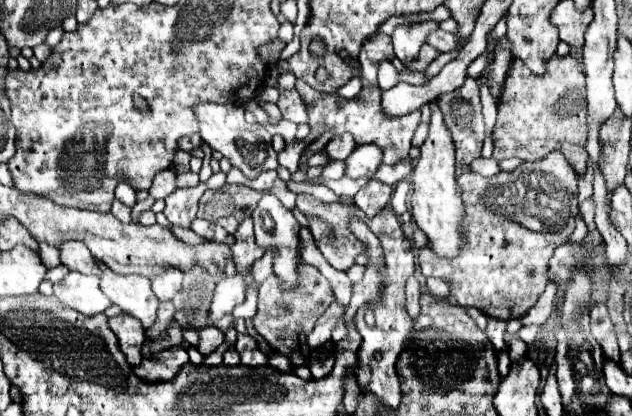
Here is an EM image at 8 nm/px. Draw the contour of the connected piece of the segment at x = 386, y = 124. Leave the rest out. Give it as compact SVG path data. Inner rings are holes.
M298 82L296 90L304 98L308 106L308 118L310 118L310 128L316 136L320 136L326 128L332 128L336 134L350 132L356 140L356 144L378 144L380 150L384 152L384 164L396 164L400 158L406 158L412 147L411 140L420 121L420 112L414 111L401 118L384 118L380 114L380 88L366 88L358 94L354 100L340 100L334 94L318 92L310 88L304 82Z

